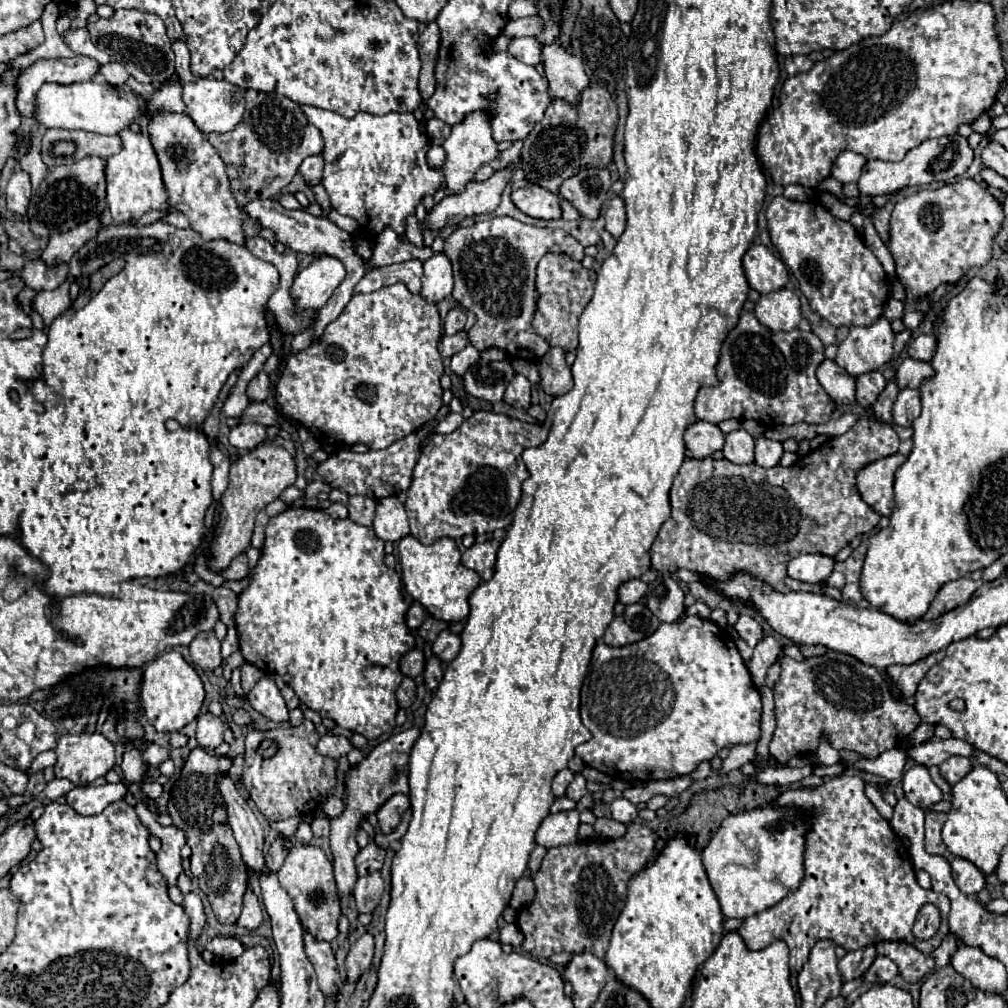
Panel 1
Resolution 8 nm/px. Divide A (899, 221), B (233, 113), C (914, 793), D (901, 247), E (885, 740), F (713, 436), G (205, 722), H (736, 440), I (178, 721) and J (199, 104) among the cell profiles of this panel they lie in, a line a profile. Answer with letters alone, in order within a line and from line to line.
A D
B J
C
E
F
G
H
I

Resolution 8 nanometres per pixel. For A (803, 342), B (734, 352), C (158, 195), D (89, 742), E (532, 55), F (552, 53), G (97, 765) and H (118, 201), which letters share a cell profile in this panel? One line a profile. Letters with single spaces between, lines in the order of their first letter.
A B
C H
D G
E
F

